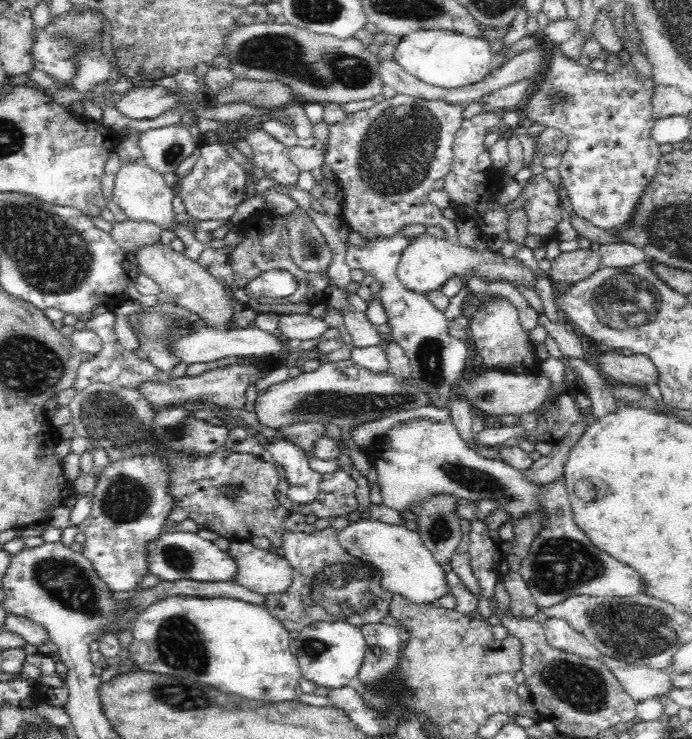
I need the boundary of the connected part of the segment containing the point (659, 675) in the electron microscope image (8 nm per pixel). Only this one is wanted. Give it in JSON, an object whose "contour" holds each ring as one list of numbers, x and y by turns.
{"contour":[[602,654,602,662,616,675,634,702,646,702,664,696,672,689,673,675,668,670,656,670,643,664,635,665]]}

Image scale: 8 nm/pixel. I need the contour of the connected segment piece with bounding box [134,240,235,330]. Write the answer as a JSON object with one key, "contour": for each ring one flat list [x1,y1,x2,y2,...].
{"contour":[[158,240,152,246,140,246,134,255,138,260,139,272,155,280,159,289,169,294,175,304,189,309,193,318,201,318,207,328,235,329,232,323,235,310,230,303,229,288,197,263,191,254,174,251,170,244,162,244]]}

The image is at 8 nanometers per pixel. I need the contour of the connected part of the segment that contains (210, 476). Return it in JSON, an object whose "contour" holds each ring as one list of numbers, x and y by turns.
{"contour":[[222,446,210,456,190,456,176,458,176,505,186,512,198,524,198,530,212,530,229,541,250,541,255,536,266,536,272,544,272,549,281,546,281,536,288,530,304,531,312,534,316,531,313,524,306,523,306,517,294,511,288,511,277,498,276,486,280,473,276,471,277,464,266,461,258,455,236,452]]}

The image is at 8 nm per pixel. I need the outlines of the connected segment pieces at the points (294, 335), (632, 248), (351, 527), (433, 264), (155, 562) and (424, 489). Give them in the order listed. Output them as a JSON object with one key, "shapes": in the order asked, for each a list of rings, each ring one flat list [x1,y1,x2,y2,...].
{"shapes":[[[308,314,280,315,277,318,277,327,284,336,290,338,295,344,302,340,318,338,330,328,326,321]],[[630,242,602,244,598,252,601,256,600,266,608,268,634,266,648,260,644,249]],[[360,518,350,522,344,531,338,533,337,539,350,556,355,556,371,565,382,574,381,586,384,590,399,594,405,600,416,605,424,605,424,602,438,604,438,599,448,594,448,582,446,572,439,562,436,562,432,551,424,546,420,535,409,530,406,526,384,524,371,518]],[[429,233,420,234,412,238,408,248,402,252,401,259,397,264,397,280,403,284,404,289,411,290,417,294,426,295,431,290,440,290,442,284,448,278,455,276,462,280,464,276,488,280,488,282,508,282,518,289,528,288,536,290,536,273,530,267,522,263,515,256,506,258,500,252,486,249,483,252,468,246,462,246,459,242,451,239,438,239]],[[166,532,147,545,148,572,161,580,190,579,198,582,235,582,238,565,227,551,222,551,214,541,205,540,197,533]],[[414,418,404,424,399,423,384,435,386,435,385,447,375,454,366,454,370,464,377,469,383,506,400,513,416,506,416,503,424,502,424,499,431,494,450,494,457,499,462,498,468,501,492,499,498,502,498,505,509,515,509,520,513,522,529,515,546,515,541,531,537,532,518,568,520,577,526,581,531,595,540,608,551,607,554,603,570,598,572,595,629,597,636,593,643,593,643,582,634,569,621,564,603,550,596,548,592,541,581,532,573,517,563,474,551,483,532,483,524,477,521,470,504,461,484,458,470,449,450,421,435,422,428,418]]]}

